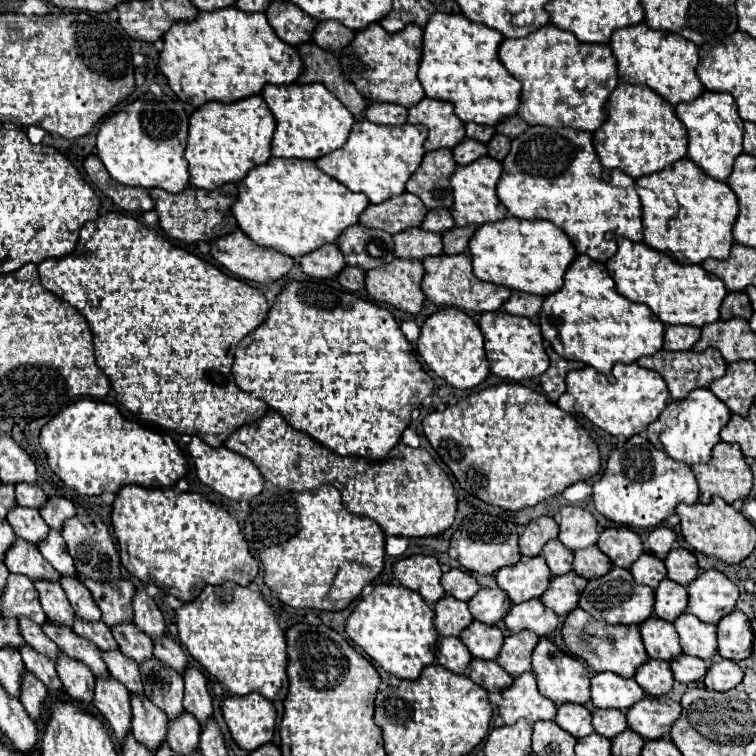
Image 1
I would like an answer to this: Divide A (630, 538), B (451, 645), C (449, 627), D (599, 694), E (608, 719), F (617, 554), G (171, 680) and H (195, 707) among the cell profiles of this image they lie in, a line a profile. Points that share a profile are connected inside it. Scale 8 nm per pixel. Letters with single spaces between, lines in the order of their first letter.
A F
B
C
D
E
G
H

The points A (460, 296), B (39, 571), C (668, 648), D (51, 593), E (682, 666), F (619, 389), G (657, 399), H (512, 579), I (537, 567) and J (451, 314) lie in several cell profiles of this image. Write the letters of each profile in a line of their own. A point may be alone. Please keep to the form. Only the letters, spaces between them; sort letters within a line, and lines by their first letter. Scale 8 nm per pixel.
A
B
C
D
E
F G
H I
J

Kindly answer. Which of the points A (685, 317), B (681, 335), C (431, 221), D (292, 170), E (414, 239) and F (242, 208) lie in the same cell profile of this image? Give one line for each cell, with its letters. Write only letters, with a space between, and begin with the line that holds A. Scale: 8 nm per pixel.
A
B
C
D F
E

